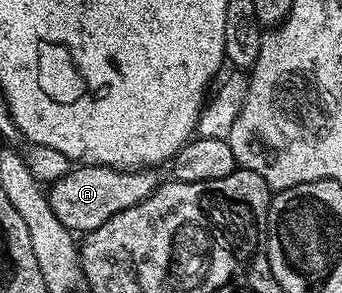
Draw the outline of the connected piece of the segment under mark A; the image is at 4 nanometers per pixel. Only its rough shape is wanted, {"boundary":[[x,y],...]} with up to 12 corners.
{"boundary":[[72,167],[50,182],[53,215],[76,235],[155,190],[156,170]]}

